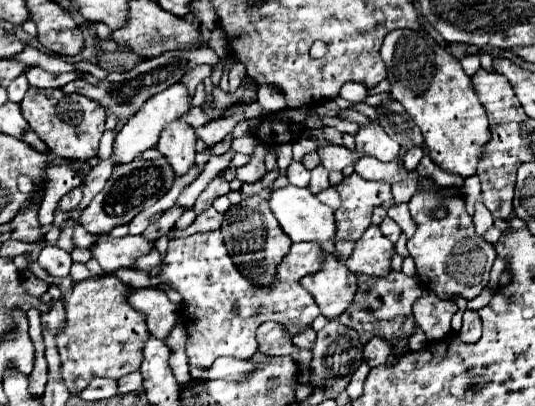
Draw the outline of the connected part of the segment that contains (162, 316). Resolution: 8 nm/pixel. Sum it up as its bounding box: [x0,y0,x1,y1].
[127,287,181,339]

